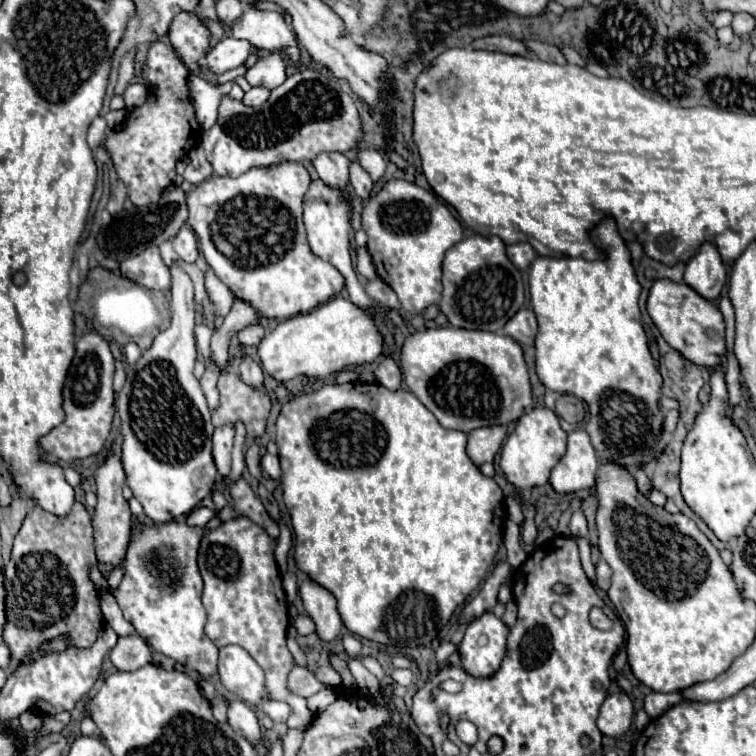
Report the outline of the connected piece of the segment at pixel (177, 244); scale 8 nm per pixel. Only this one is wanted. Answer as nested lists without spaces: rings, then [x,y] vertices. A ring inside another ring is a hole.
[[[183,226],[177,232],[177,236],[173,238],[173,248],[179,254],[179,258],[185,260],[185,262],[195,262],[199,258],[197,238],[195,238],[195,232],[189,226]]]

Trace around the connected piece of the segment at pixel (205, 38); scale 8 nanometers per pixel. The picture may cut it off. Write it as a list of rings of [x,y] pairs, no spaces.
[[[179,12],[169,26],[169,42],[175,48],[175,56],[187,66],[191,74],[201,74],[205,68],[199,64],[199,58],[207,56],[209,46],[209,28],[195,12]]]

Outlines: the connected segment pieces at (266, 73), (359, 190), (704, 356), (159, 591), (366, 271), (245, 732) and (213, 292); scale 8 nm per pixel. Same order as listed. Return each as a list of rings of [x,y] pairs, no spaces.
[[[273,50],[267,56],[259,58],[257,64],[247,70],[245,78],[251,86],[265,86],[273,90],[287,80],[287,66],[289,66],[287,56],[281,54],[279,50]]]
[[[351,160],[349,182],[351,182],[353,190],[355,190],[355,196],[359,196],[359,198],[371,196],[371,192],[373,192],[373,180],[371,180],[371,176],[367,174],[367,170],[357,160]]]
[[[657,280],[649,292],[647,310],[665,342],[675,348],[683,358],[693,364],[717,370],[727,360],[725,350],[725,318],[715,302],[699,296],[687,284],[675,284],[671,280]]]
[[[167,522],[167,524],[141,524],[139,532],[131,538],[129,550],[127,550],[127,572],[115,592],[117,604],[123,610],[123,616],[127,622],[131,622],[137,630],[137,634],[159,654],[169,656],[185,666],[191,666],[199,670],[203,676],[211,676],[217,672],[217,654],[219,648],[209,640],[205,634],[205,622],[207,614],[201,602],[201,590],[203,580],[197,568],[197,550],[201,542],[203,530],[201,528],[189,528],[185,522]]]
[[[359,248],[357,250],[357,272],[363,274],[365,278],[375,278],[375,266],[371,264],[371,256],[367,254],[367,248]]]
[[[227,698],[227,720],[231,724],[231,728],[235,732],[239,732],[239,736],[247,738],[251,744],[261,740],[261,730],[259,730],[259,720],[257,714],[241,700],[235,698]]]
[[[207,268],[207,272],[205,272],[205,284],[207,284],[207,292],[211,296],[215,314],[227,316],[227,312],[229,312],[233,300],[235,300],[233,292],[211,272],[211,268]]]

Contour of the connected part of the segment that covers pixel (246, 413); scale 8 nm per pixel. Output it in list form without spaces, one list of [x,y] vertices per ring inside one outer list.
[[[221,372],[217,388],[219,388],[221,400],[219,400],[219,406],[213,410],[213,426],[227,426],[227,424],[235,426],[235,422],[243,422],[247,428],[247,438],[253,438],[253,440],[261,438],[265,434],[265,424],[271,412],[271,396],[267,388],[249,386],[239,376],[229,374],[229,372]]]

